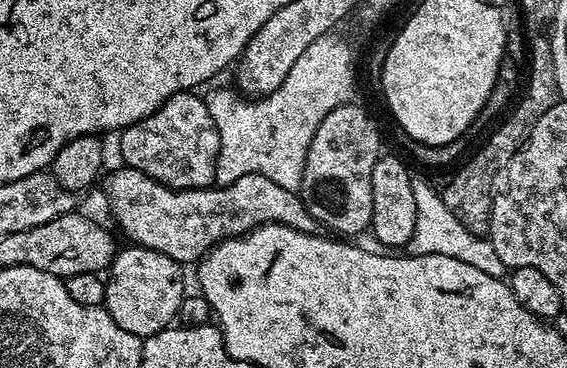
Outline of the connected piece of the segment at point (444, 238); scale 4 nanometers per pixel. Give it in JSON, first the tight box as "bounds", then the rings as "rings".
{"bounds":[408,178,508,278],"rings":[[[415,178],[412,182],[412,194],[416,198],[416,230],[412,230],[408,245],[409,255],[444,254],[448,258],[460,258],[460,262],[468,262],[468,266],[476,266],[476,270],[484,270],[484,274],[499,278],[507,275],[508,270],[504,262],[500,262],[489,239],[467,230],[464,222],[460,222],[460,218],[456,218],[456,214],[452,214],[452,210],[444,206],[442,193],[437,187],[434,189],[428,181]]]}

